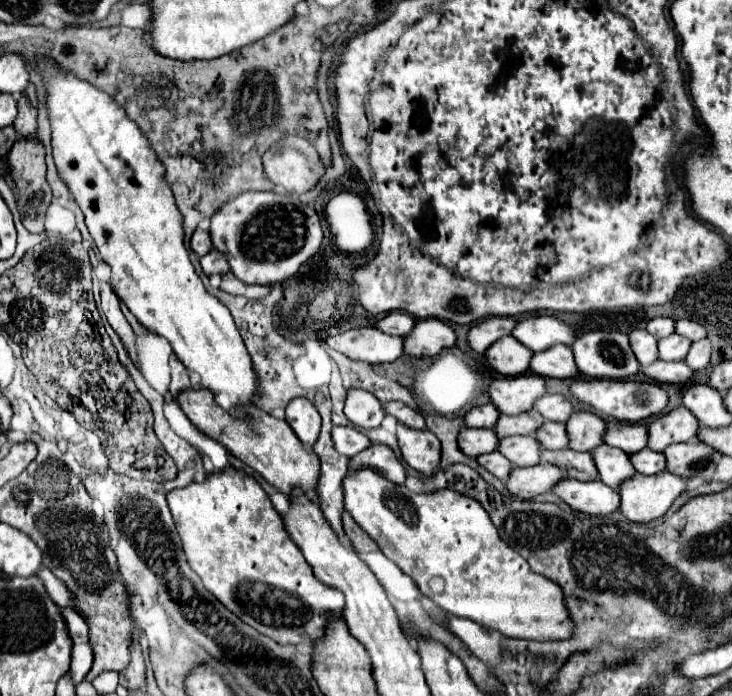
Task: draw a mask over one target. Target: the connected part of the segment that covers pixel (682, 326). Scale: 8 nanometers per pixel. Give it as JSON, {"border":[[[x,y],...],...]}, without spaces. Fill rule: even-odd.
{"border":[[[677,320],[675,322],[675,332],[679,336],[685,336],[689,338],[691,342],[697,342],[701,338],[705,338],[705,328],[693,320]]]}

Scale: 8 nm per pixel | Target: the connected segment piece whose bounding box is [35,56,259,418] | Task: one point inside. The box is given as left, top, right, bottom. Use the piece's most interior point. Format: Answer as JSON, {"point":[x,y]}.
{"point":[101,154]}

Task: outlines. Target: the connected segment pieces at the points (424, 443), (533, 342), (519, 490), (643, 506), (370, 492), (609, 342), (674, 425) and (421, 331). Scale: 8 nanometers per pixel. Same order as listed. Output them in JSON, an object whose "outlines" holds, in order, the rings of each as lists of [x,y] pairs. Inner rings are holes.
{"outlines":[[[[403,424],[397,426],[397,438],[399,448],[403,454],[403,460],[417,470],[419,474],[431,478],[439,470],[441,460],[441,448],[439,440],[431,436],[431,432],[411,432],[411,428],[403,428]]],[[[531,316],[531,318],[519,320],[511,336],[533,352],[541,352],[551,344],[571,346],[575,340],[575,332],[567,324],[551,316]]],[[[535,464],[527,468],[513,468],[513,472],[505,480],[505,488],[509,490],[511,496],[517,498],[533,498],[537,494],[549,492],[555,484],[555,480],[561,480],[565,472],[551,464]]],[[[663,470],[653,476],[633,474],[619,486],[619,512],[631,522],[651,522],[661,518],[673,500],[685,492],[685,480]]],[[[355,470],[343,480],[345,510],[353,520],[375,540],[379,550],[393,560],[407,576],[415,580],[419,590],[431,598],[439,608],[451,616],[469,618],[487,630],[497,630],[507,638],[525,640],[569,640],[575,632],[575,622],[563,600],[563,590],[557,582],[533,572],[523,556],[509,548],[497,534],[491,518],[483,506],[469,496],[455,490],[439,490],[431,494],[417,494],[405,486],[383,480],[375,470]],[[439,578],[439,588],[431,588],[431,580]]],[[[587,332],[575,340],[571,350],[579,372],[589,378],[623,380],[639,370],[627,334],[621,332]]],[[[679,406],[649,424],[647,448],[655,452],[663,452],[669,444],[695,440],[697,430],[699,430],[699,422],[695,420],[695,416],[687,408]]],[[[415,320],[413,330],[403,338],[403,354],[413,358],[425,358],[425,356],[437,356],[439,350],[455,346],[455,332],[441,320]]]]}

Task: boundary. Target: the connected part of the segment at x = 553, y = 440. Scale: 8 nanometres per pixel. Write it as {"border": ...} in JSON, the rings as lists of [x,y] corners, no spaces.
{"border":[[[543,422],[535,432],[535,440],[545,450],[567,448],[567,432],[559,422]]]}

